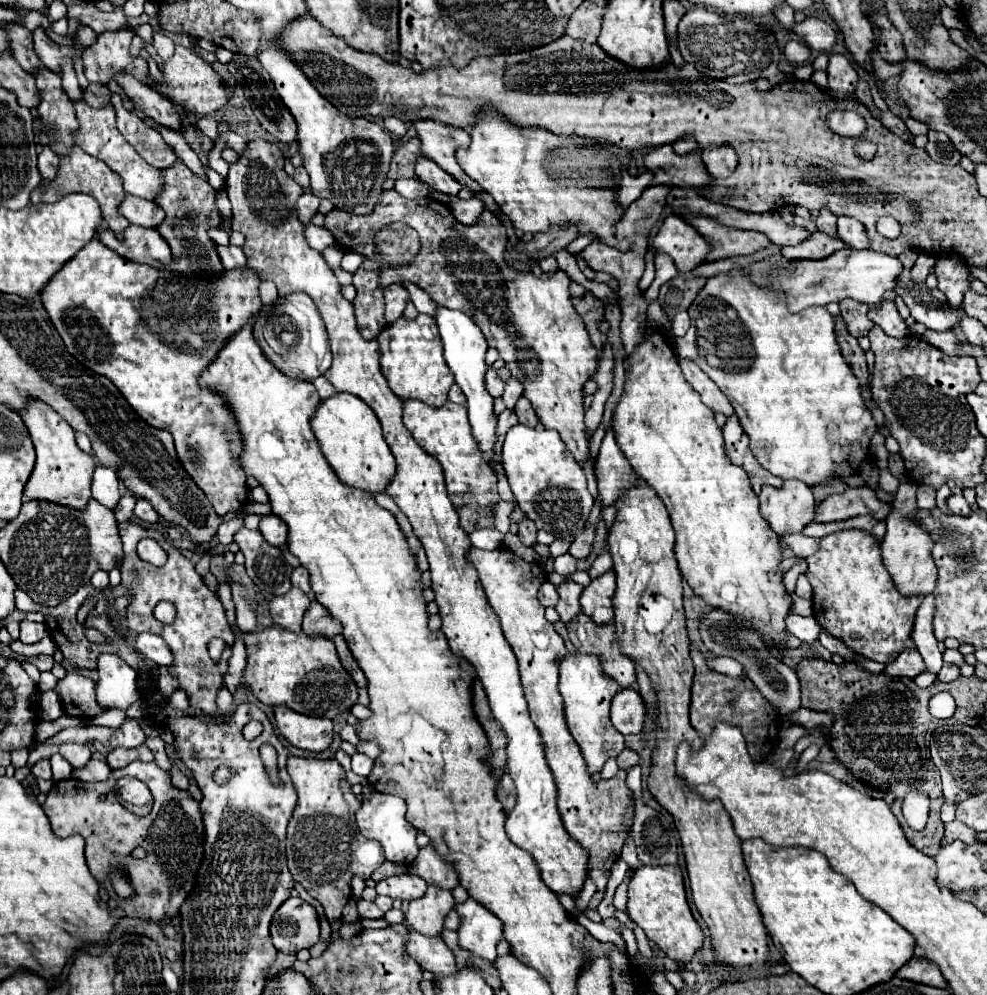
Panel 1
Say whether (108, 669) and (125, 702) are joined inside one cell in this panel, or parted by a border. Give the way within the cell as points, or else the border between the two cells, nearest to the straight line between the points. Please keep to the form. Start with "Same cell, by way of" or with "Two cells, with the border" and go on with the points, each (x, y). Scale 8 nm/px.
Same cell, by way of (118, 679)

